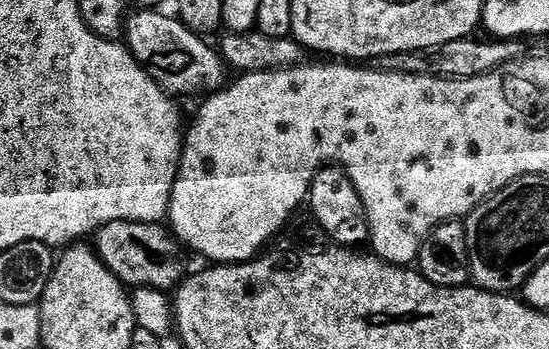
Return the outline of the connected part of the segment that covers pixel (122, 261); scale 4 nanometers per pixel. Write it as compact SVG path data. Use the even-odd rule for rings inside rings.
M117 221L100 227L93 236L93 250L108 270L119 278L119 282L131 289L151 288L171 293L185 278L183 263L179 260L180 244L172 238L167 227L158 222Z

